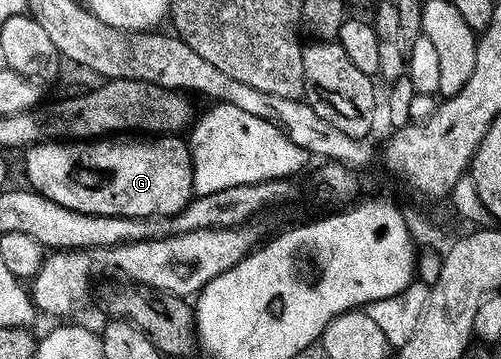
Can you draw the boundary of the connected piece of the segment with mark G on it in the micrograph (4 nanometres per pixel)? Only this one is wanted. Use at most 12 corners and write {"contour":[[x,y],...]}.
{"contour":[[180,136],[41,140],[27,185],[74,212],[177,214]]}

